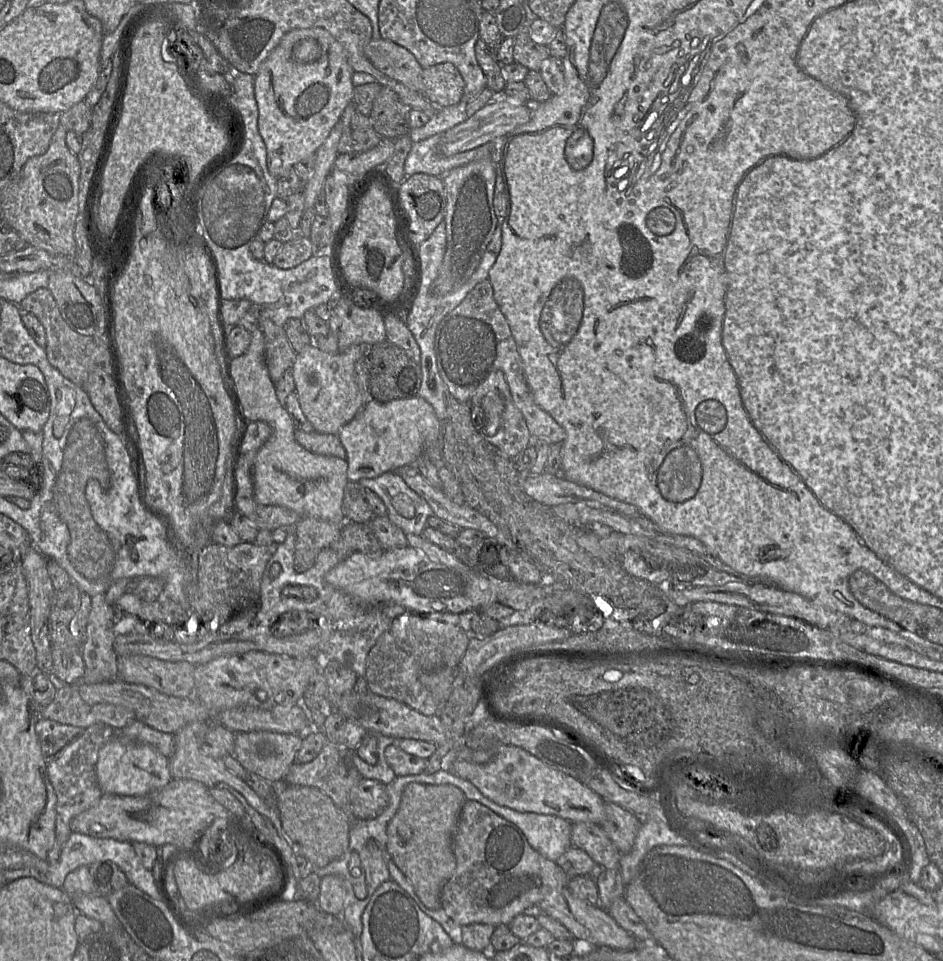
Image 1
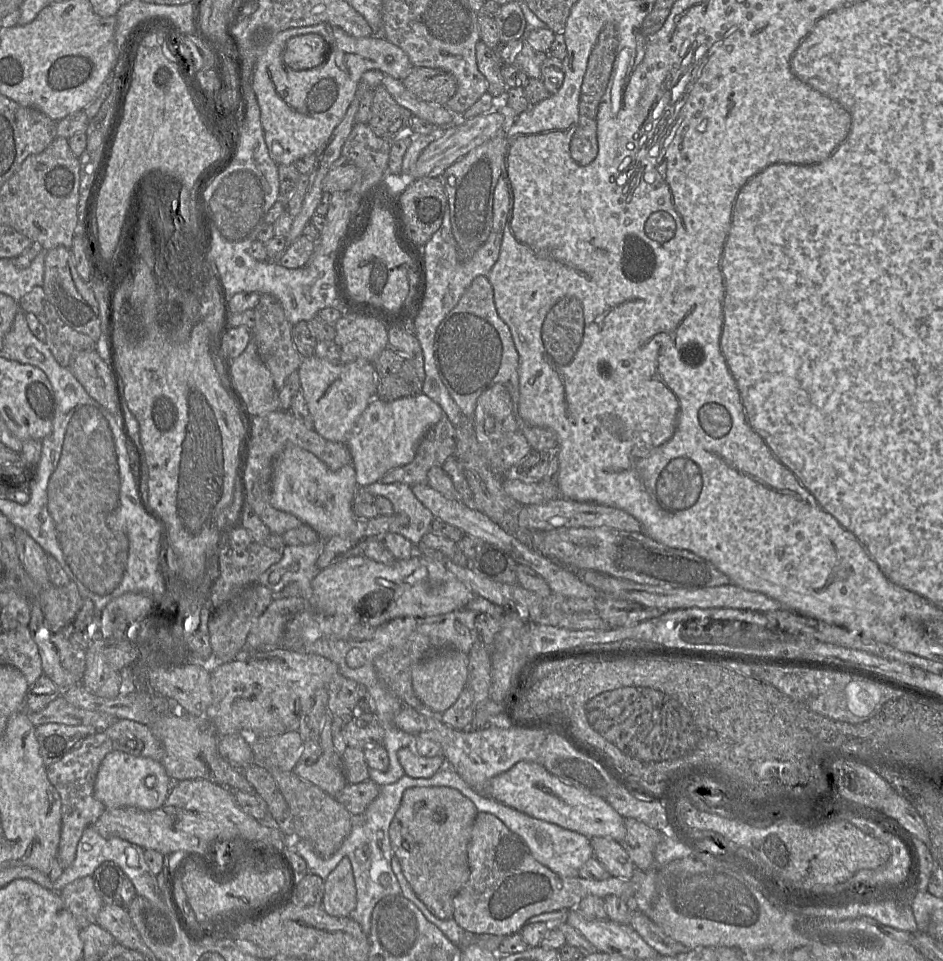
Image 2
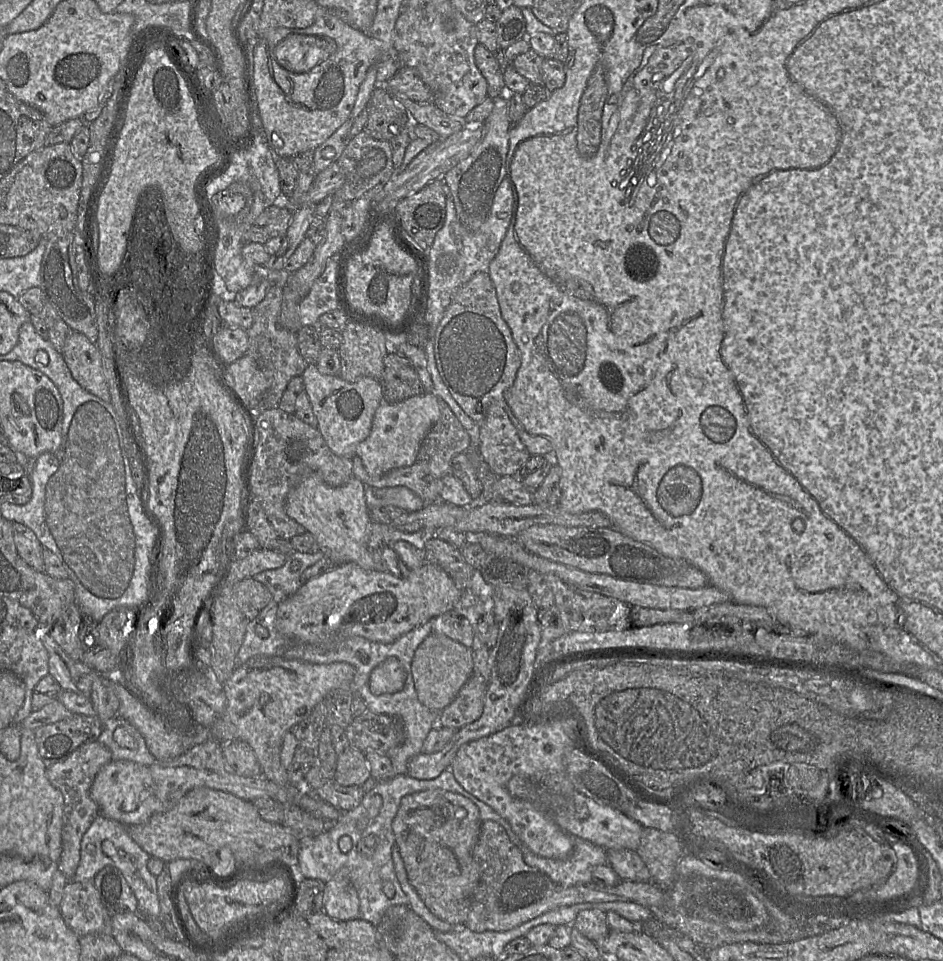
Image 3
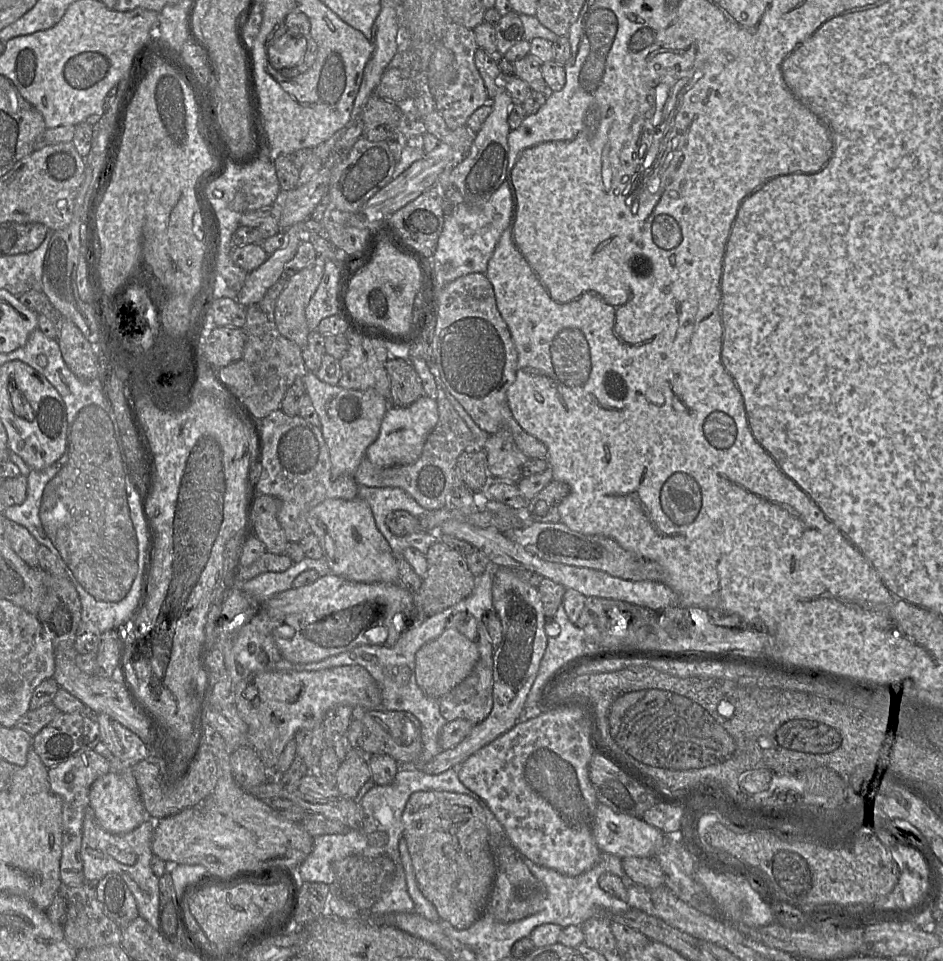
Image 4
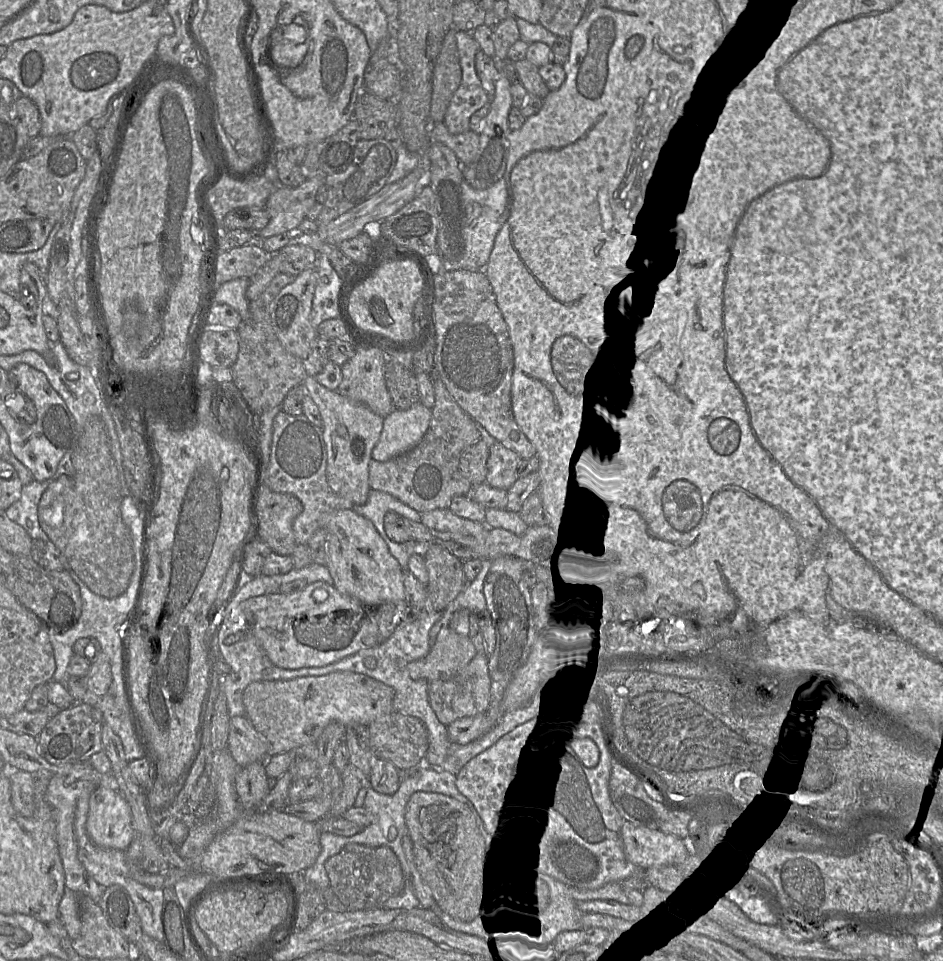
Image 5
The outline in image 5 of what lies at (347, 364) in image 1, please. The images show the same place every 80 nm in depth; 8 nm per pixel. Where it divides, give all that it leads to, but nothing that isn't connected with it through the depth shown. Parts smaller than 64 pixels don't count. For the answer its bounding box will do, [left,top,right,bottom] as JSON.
[303,376,384,505]

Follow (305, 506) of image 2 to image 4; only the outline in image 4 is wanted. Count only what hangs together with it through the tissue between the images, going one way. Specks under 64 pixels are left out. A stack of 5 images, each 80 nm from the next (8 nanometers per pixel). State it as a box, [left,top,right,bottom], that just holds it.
[307,496,400,583]

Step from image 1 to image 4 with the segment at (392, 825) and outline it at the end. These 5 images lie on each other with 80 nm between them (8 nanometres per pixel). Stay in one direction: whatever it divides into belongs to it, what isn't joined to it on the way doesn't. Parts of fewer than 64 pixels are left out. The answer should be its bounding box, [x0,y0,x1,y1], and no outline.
[402,791,496,929]

